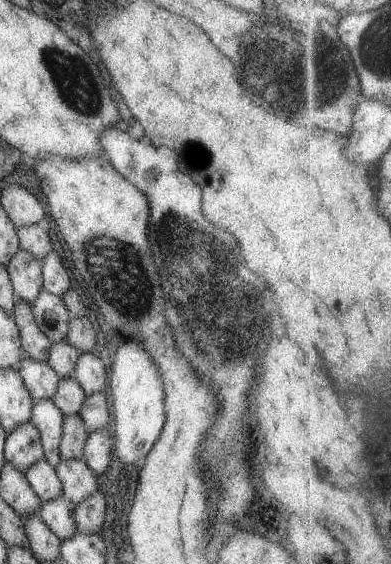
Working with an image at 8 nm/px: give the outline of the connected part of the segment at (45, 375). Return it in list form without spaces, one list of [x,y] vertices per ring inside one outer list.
[[[23,356],[19,363],[18,374],[25,389],[34,402],[51,400],[55,395],[60,377],[49,367],[47,362],[34,362]]]

